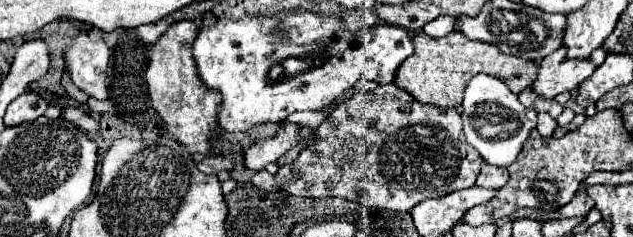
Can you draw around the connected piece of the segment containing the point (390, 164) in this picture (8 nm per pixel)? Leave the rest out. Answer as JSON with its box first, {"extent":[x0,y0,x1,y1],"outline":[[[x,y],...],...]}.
{"extent":[276,83,482,211],"outline":[[[394,83],[378,85],[370,93],[356,93],[346,103],[330,111],[324,123],[316,129],[318,139],[308,149],[300,151],[298,159],[282,165],[276,173],[282,191],[300,197],[342,197],[362,205],[372,205],[388,211],[410,211],[424,199],[444,197],[458,189],[474,185],[482,157],[462,139],[462,119],[458,109],[440,109],[416,101],[410,93]]]}

